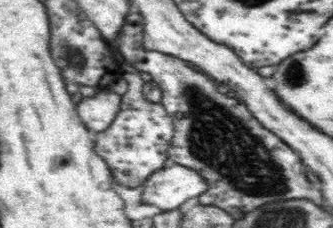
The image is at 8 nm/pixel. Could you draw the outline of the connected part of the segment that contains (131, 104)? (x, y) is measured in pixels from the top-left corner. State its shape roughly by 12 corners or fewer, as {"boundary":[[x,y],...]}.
{"boundary":[[140,70],[94,149],[115,183],[137,188],[170,165],[175,123],[143,96]]}

